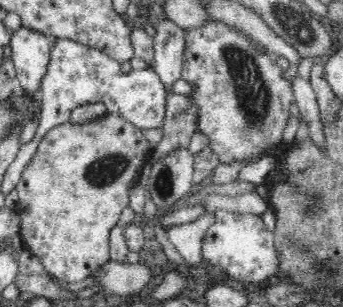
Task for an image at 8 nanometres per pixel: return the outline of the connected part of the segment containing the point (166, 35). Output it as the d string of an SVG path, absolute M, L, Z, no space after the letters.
M165 20L155 23L154 62L152 67L159 74L167 94L173 93L173 84L181 79L181 66L184 56L184 29L173 21Z

